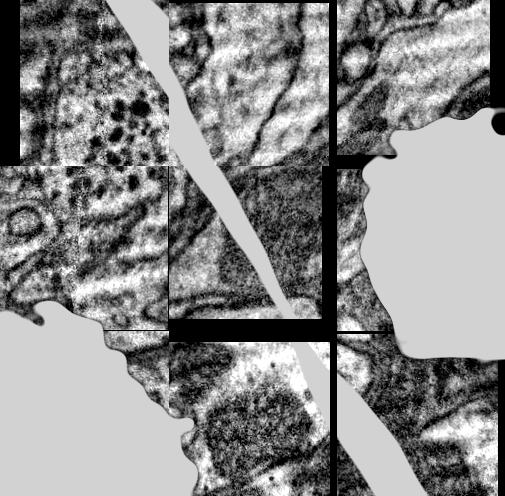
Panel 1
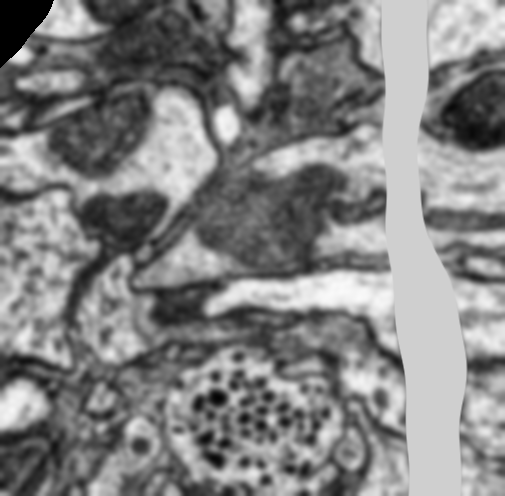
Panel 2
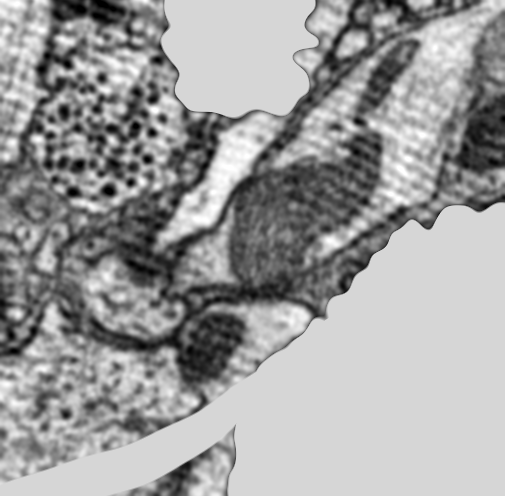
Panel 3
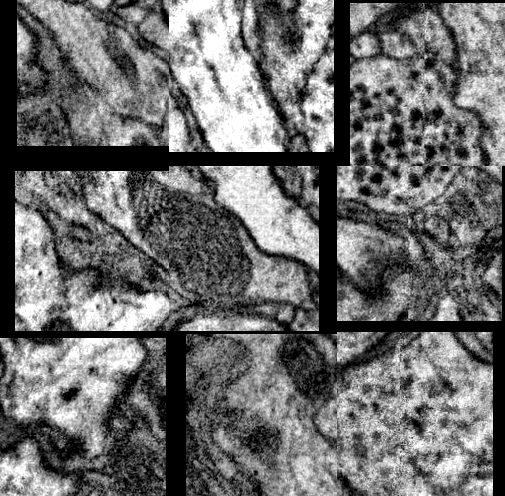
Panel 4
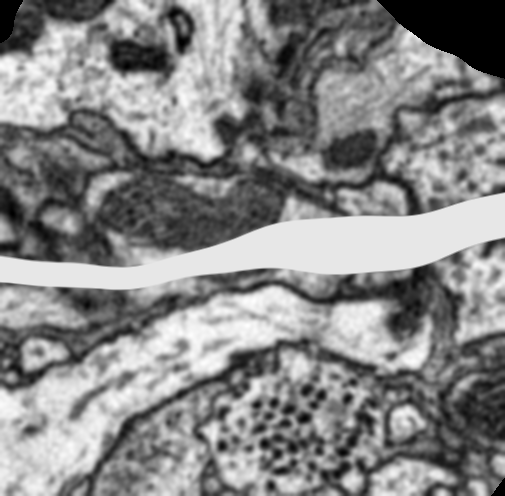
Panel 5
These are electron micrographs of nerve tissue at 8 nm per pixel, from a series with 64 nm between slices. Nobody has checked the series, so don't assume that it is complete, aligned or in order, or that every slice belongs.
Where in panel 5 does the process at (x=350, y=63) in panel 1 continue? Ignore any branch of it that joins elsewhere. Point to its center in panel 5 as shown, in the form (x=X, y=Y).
(x=37, y=353)

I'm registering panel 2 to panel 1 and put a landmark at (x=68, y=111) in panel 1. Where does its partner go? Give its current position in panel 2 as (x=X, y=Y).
(x=243, y=491)

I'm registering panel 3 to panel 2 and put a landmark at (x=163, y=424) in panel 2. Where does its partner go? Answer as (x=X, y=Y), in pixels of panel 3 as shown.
(x=62, y=195)

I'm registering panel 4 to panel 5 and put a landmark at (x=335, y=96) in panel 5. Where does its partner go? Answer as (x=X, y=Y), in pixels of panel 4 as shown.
(x=259, y=411)

